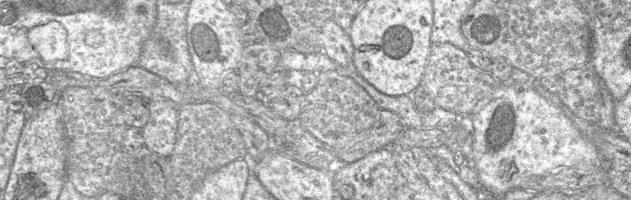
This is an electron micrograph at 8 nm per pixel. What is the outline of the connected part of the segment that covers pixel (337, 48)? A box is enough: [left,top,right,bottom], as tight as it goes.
[320,18,354,66]

